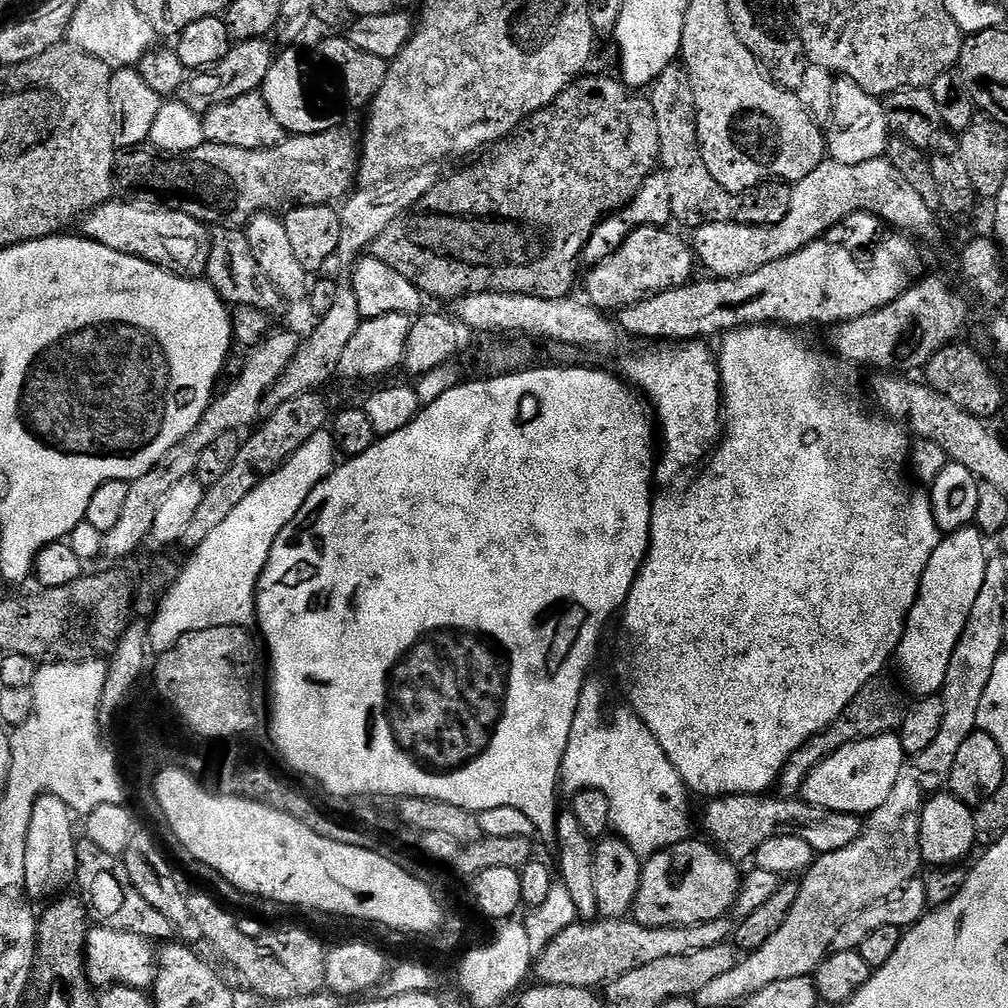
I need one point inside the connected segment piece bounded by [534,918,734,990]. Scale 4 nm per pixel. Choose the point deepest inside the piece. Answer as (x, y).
(584, 955)

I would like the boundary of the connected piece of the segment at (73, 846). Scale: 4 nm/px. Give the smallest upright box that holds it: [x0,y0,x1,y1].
[22,794,79,900]

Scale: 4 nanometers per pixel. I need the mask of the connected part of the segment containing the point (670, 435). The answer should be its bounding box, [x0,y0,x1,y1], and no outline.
[623,342,722,472]

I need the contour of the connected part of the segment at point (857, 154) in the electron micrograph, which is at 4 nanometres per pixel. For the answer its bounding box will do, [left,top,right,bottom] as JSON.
[825,79,890,165]

